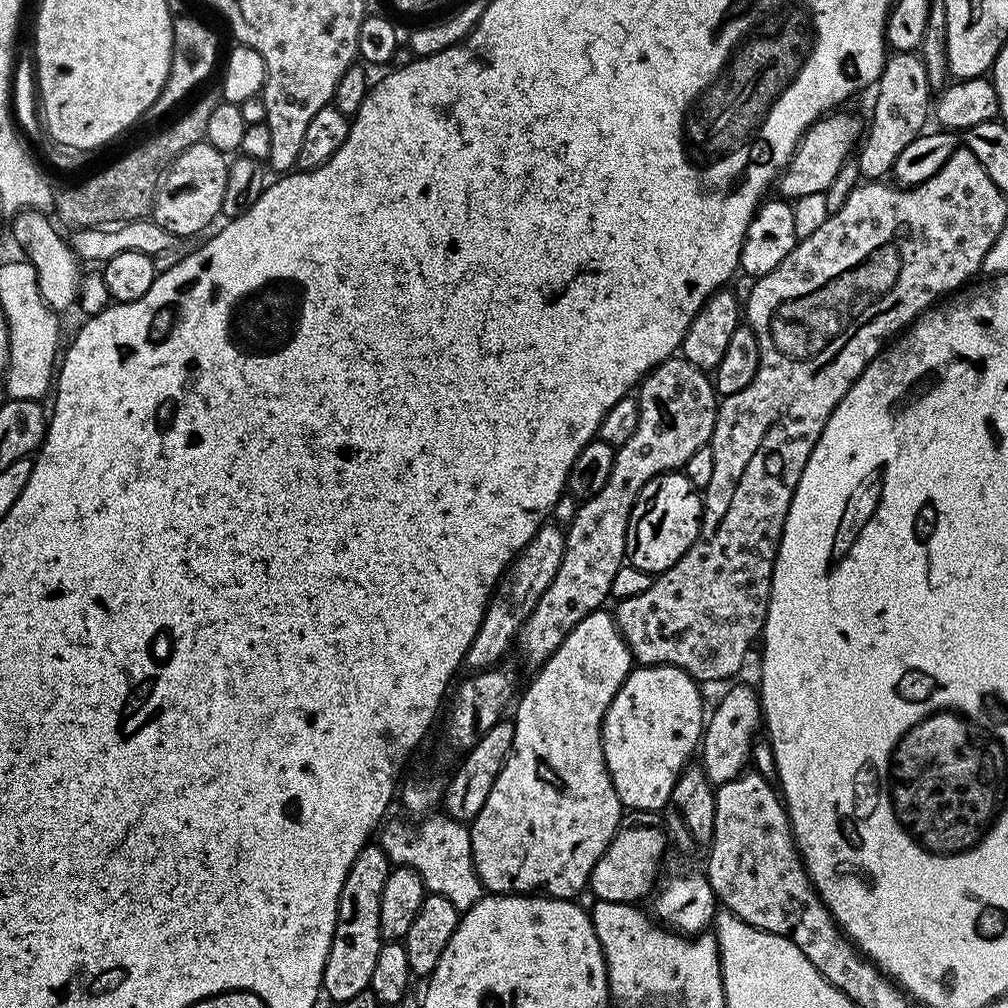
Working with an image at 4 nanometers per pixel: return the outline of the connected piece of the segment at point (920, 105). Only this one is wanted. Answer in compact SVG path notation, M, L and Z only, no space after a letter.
M893 51L885 59L882 74L874 85L876 101L872 104L872 121L866 124L858 148L860 174L865 181L883 181L891 173L898 154L925 131L924 123L930 120L934 91L928 81L928 68L923 63L927 64L915 51Z

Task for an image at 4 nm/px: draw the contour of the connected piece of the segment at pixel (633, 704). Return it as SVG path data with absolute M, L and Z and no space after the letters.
M649 664L647 666L633 667L628 677L622 682L622 686L618 690L618 694L614 694L614 698L610 702L610 706L604 715L604 725L602 726L602 750L604 751L604 761L608 767L610 778L614 782L614 790L618 794L621 805L625 809L633 808L636 812L656 812L667 809L668 799L674 790L674 786L680 780L680 773L689 767L692 755L697 755L698 749L702 744L704 735L704 725L706 723L706 708L704 712L704 700L700 697L701 685L690 674L686 674L681 668L675 668L669 664Z

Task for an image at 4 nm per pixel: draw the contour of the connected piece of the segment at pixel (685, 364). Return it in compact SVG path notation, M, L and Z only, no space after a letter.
M672 357L652 369L641 380L636 397L639 402L637 429L627 442L617 449L614 467L607 479L606 486L594 498L583 501L572 522L567 525L568 551L564 554L564 561L558 570L556 580L550 582L546 594L542 594L542 598L538 598L538 606L530 614L530 618L526 618L519 634L516 635L515 643L518 648L520 644L520 652L524 655L523 663L525 665L527 665L526 663L533 664L533 666L545 664L554 654L554 650L558 650L558 646L562 646L566 634L570 634L570 630L574 630L574 626L578 626L578 622L582 622L582 618L597 611L603 605L600 603L604 599L606 601L609 599L614 574L626 560L624 539L629 526L632 506L637 500L642 486L650 478L656 477L660 473L681 469L695 450L705 447L712 439L714 422L717 420L719 408L715 385L703 369L694 366L684 357Z

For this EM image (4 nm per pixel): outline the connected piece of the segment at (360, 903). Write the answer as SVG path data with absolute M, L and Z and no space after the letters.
M369 842L365 844L364 848L358 854L358 858L354 858L354 866L350 866L350 874L346 874L346 882L342 882L342 894L338 898L338 914L336 915L336 925L334 926L334 938L330 942L330 954L326 958L326 966L324 967L324 986L322 989L325 997L329 996L330 1001L335 1003L344 1003L348 999L352 999L369 991L371 986L371 978L373 977L373 969L377 963L378 952L382 945L382 937L380 935L380 911L382 910L382 890L386 890L386 878L390 871L390 863L387 854L383 852L379 843Z

